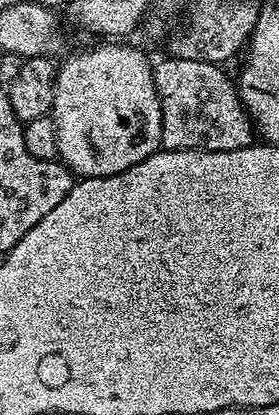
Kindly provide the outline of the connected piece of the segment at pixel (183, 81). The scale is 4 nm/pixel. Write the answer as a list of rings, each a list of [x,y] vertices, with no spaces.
[[[175,56],[165,59],[159,64],[153,65],[154,85],[162,103],[161,147],[165,151],[179,152],[180,150],[196,148],[200,152],[227,152],[228,150],[240,150],[255,143],[254,125],[251,124],[246,107],[242,105],[242,100],[238,97],[235,81],[231,77],[229,80],[222,73],[223,69],[219,65],[209,64],[203,60],[176,58]]]

